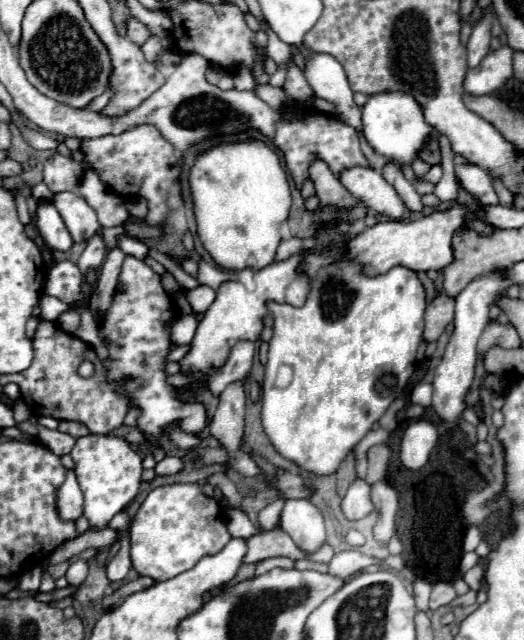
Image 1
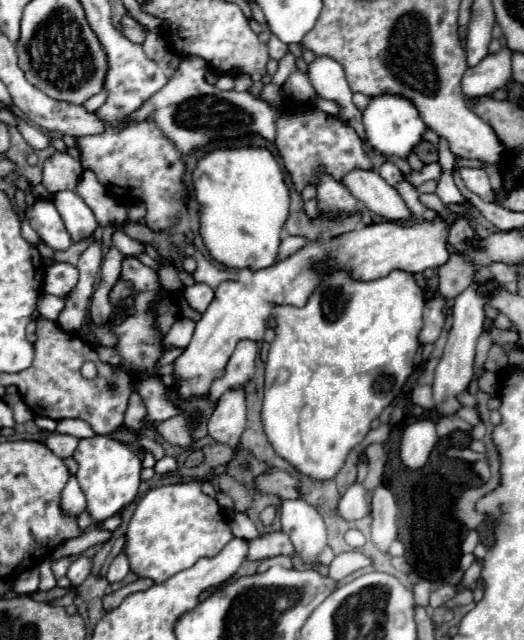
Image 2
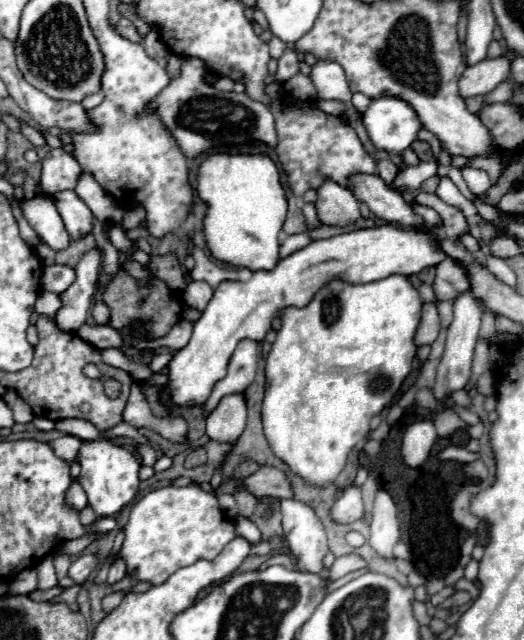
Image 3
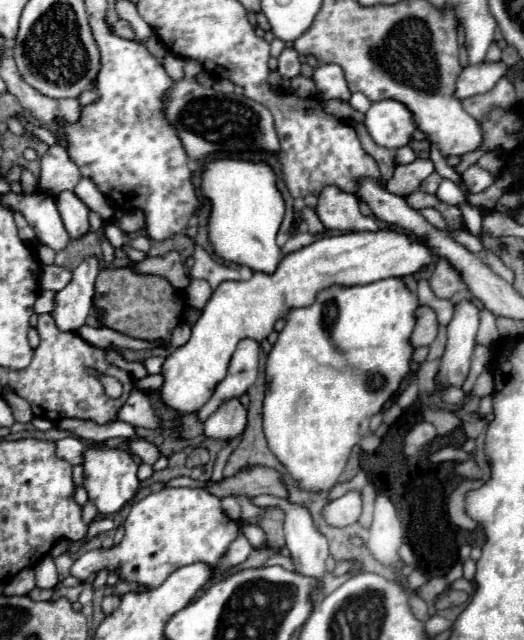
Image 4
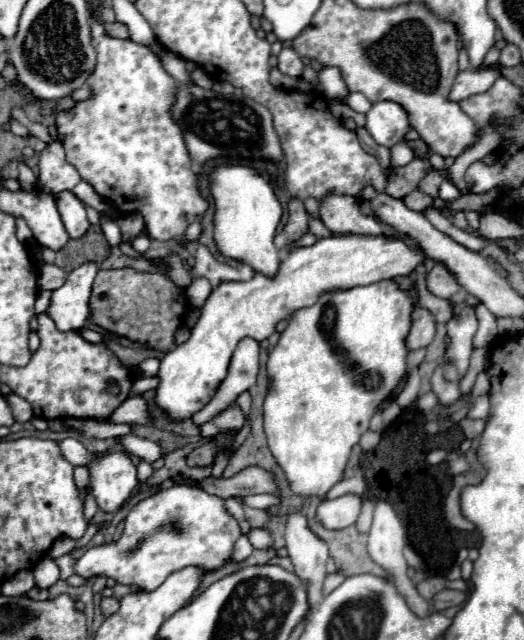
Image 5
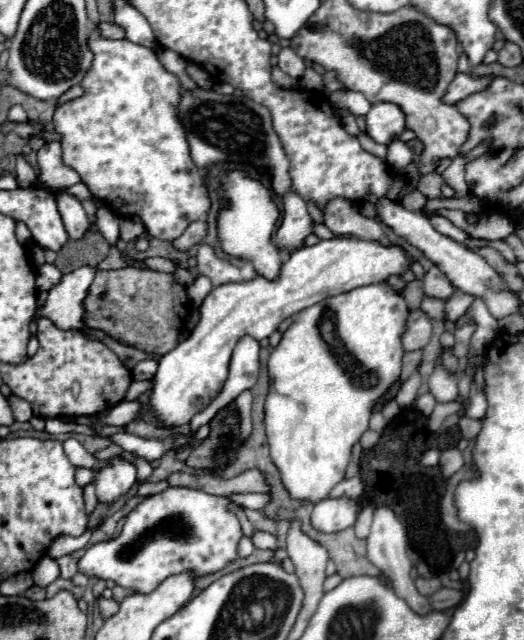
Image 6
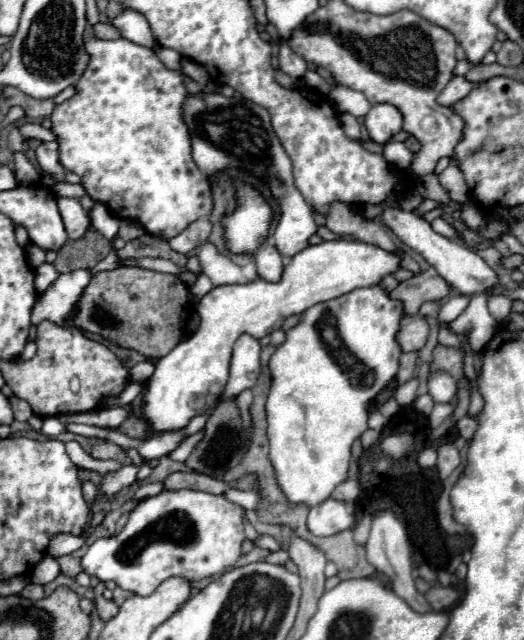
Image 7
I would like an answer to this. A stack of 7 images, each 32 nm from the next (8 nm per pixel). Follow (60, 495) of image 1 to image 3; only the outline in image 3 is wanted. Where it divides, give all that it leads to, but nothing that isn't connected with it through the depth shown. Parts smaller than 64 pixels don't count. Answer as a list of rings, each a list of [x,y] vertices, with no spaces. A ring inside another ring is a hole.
[[[72,480],[72,484],[68,486],[68,490],[66,490],[66,504],[68,506],[72,506],[74,510],[84,510],[86,508],[86,494],[84,494],[84,490],[80,488],[80,484],[76,482],[76,480]]]

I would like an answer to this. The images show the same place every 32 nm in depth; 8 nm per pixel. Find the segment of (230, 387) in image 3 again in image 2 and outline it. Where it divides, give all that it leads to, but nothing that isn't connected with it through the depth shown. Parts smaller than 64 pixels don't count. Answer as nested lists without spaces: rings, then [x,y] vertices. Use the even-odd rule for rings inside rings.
[[[240,340],[224,368],[224,374],[216,378],[210,386],[210,398],[218,400],[228,388],[240,388],[254,376],[256,342]]]

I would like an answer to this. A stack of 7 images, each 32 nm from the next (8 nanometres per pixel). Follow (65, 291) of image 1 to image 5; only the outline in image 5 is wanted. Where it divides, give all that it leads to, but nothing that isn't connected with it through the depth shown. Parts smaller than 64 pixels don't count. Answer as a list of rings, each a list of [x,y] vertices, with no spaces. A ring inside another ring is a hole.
[[[42,264],[38,286],[42,290],[58,290],[66,282],[66,278],[68,278],[68,272],[64,268],[58,268],[54,264]]]

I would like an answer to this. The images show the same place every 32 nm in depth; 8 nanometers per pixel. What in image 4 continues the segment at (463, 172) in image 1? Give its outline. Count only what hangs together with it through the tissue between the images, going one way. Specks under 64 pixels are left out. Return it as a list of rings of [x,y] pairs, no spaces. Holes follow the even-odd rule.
[[[470,166],[464,174],[462,174],[466,186],[470,192],[484,192],[488,186],[492,186],[496,182],[494,176],[490,176],[490,172],[486,172],[484,168],[480,166]]]

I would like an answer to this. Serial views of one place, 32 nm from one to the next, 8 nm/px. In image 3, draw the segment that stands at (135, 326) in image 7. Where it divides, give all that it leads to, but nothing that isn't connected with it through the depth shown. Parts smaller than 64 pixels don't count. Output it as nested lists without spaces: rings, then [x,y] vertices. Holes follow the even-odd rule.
[[[118,272],[114,278],[100,276],[100,286],[106,286],[104,302],[110,306],[110,312],[112,312],[108,324],[116,330],[120,330],[136,320],[144,320],[150,336],[160,338],[180,320],[180,310],[182,310],[180,302],[176,300],[174,294],[170,294],[170,290],[158,278],[154,278],[152,288],[138,288],[136,280],[132,280],[126,272]]]

